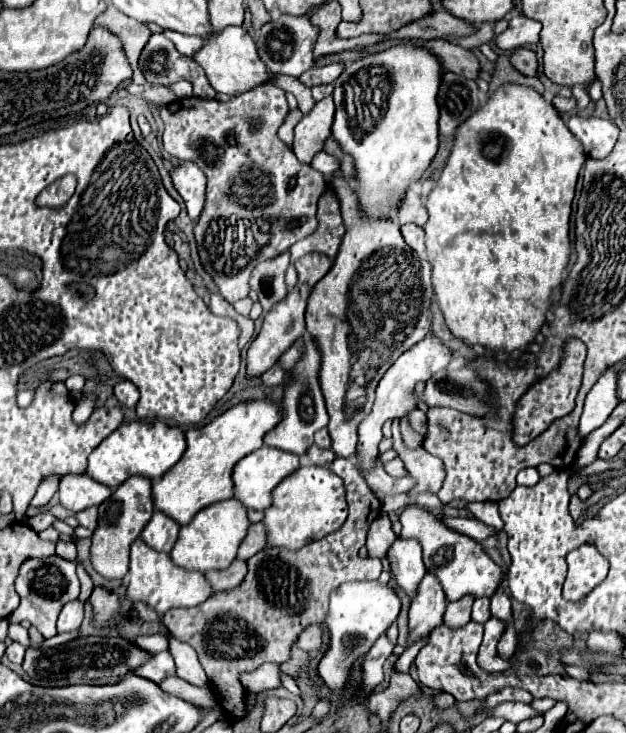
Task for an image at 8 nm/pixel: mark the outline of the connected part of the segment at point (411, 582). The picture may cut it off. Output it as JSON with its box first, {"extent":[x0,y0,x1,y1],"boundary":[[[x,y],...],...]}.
{"extent":[388,536,426,598],"boundary":[[[396,536],[396,540],[388,548],[388,562],[398,586],[406,590],[410,598],[414,598],[418,580],[422,580],[422,576],[426,574],[426,568],[422,564],[422,548],[418,540]]]}

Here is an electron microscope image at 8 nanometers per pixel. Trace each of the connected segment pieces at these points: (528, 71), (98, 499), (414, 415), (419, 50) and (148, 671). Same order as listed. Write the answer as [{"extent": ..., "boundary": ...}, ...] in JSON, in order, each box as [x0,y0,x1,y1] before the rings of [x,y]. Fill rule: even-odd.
[{"extent":[510,48,536,76],"boundary":[[[526,48],[514,50],[514,54],[510,56],[510,64],[524,76],[536,74],[536,54],[532,50],[526,50]]]},{"extent":[60,474,112,512],"boundary":[[[88,474],[80,476],[64,476],[60,480],[60,504],[72,512],[80,512],[90,506],[100,506],[106,498],[110,498],[112,488],[92,480]]]},{"extent":[408,410,426,436],"boundary":[[[414,410],[414,412],[410,412],[408,418],[410,418],[412,428],[416,428],[422,436],[426,436],[426,414],[422,410]]]},{"extent":[332,42,444,218],"boundary":[[[402,42],[402,44],[396,44],[396,46],[386,48],[386,50],[382,50],[382,52],[376,52],[376,54],[366,54],[364,58],[360,58],[360,60],[352,62],[350,66],[346,66],[346,68],[344,68],[344,72],[340,74],[340,78],[334,82],[334,104],[336,104],[336,118],[334,118],[332,136],[334,136],[340,144],[342,144],[342,148],[344,148],[350,156],[354,156],[354,164],[356,164],[356,180],[358,180],[358,184],[360,184],[360,188],[358,188],[360,208],[362,208],[362,210],[364,210],[370,218],[378,218],[378,216],[396,218],[396,206],[398,206],[398,202],[402,200],[402,196],[404,196],[406,188],[408,188],[414,180],[422,178],[424,170],[430,166],[432,158],[436,156],[436,150],[438,150],[438,118],[440,118],[440,110],[438,110],[438,86],[440,86],[442,74],[444,74],[444,68],[442,68],[440,60],[438,60],[438,58],[436,58],[430,50],[426,50],[426,48],[418,46],[418,44],[408,44],[408,42]],[[382,68],[390,70],[390,74],[388,74],[388,76],[390,76],[390,80],[392,80],[392,94],[390,94],[390,100],[388,100],[388,108],[384,110],[384,116],[382,116],[382,98],[380,98],[380,108],[378,108],[378,104],[372,104],[372,100],[368,100],[368,98],[366,98],[368,78],[378,76],[378,74],[382,72]]]},{"extent":[134,652,176,684],"boundary":[[[160,652],[160,654],[150,656],[150,660],[146,664],[142,664],[140,668],[136,668],[134,674],[160,684],[166,676],[174,676],[176,668],[174,668],[174,660],[172,660],[170,652]]]}]

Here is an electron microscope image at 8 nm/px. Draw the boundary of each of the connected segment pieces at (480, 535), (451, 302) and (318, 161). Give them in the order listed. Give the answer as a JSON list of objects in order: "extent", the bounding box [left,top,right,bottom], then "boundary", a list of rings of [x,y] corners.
[{"extent":[444,518,494,540],"boundary":[[[446,518],[444,524],[454,528],[456,532],[462,532],[462,534],[474,538],[474,540],[486,540],[488,536],[494,534],[492,526],[486,526],[484,522],[480,522],[476,518]]]},{"extent":[426,84,586,358],"boundary":[[[506,84],[496,90],[496,94],[474,114],[462,128],[456,132],[452,154],[446,162],[446,168],[442,170],[440,180],[436,182],[436,188],[430,192],[426,200],[428,210],[428,222],[426,222],[426,254],[428,262],[432,266],[432,288],[440,306],[440,312],[444,316],[444,322],[454,338],[462,340],[468,346],[482,346],[490,352],[504,352],[508,358],[512,358],[514,350],[528,352],[528,346],[536,340],[540,334],[542,324],[546,322],[546,314],[550,308],[550,296],[556,288],[562,284],[564,270],[570,260],[570,214],[572,214],[572,200],[576,192],[578,172],[586,162],[586,154],[582,152],[582,144],[576,140],[576,136],[568,130],[558,110],[546,102],[534,88],[528,86],[516,86]]]},{"extent":[312,152,340,176],"boundary":[[[320,152],[312,160],[312,168],[318,170],[318,172],[322,172],[324,176],[332,176],[340,168],[340,162],[334,156],[330,156],[326,152]]]}]

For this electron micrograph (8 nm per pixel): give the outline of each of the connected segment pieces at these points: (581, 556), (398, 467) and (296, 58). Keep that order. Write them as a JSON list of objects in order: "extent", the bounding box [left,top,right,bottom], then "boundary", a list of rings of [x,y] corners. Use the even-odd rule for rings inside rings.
[{"extent":[562,544,608,600],"boundary":[[[582,544],[566,556],[568,572],[562,596],[566,600],[582,600],[590,588],[600,584],[608,572],[608,560],[592,544]]]},{"extent":[384,458,408,476],"boundary":[[[400,458],[390,460],[390,462],[384,466],[384,470],[386,470],[390,476],[408,476],[408,472],[406,472],[406,468],[404,468],[404,462],[402,462]]]},{"extent":[256,14,318,78],"boundary":[[[282,14],[278,20],[262,26],[256,46],[258,46],[258,54],[262,56],[262,62],[270,68],[270,72],[298,78],[302,72],[314,66],[312,48],[316,44],[316,38],[318,38],[318,28],[312,26],[308,16],[290,18],[288,14]]]}]

